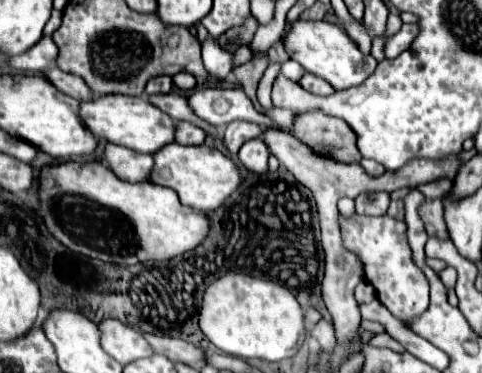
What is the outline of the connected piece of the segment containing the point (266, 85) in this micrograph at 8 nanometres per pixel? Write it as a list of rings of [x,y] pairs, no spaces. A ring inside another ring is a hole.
[[[269,65],[258,83],[257,99],[264,109],[270,109],[273,106],[271,90],[277,73],[279,73],[279,65]]]

